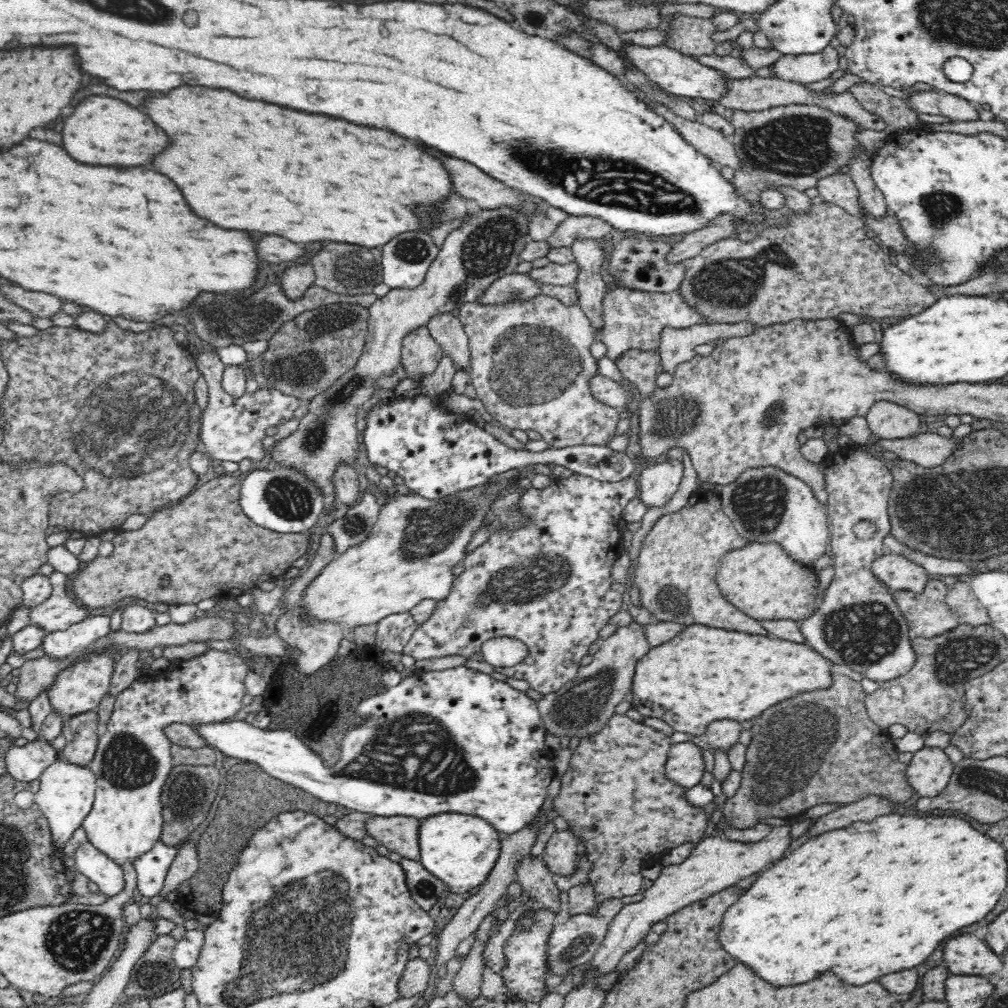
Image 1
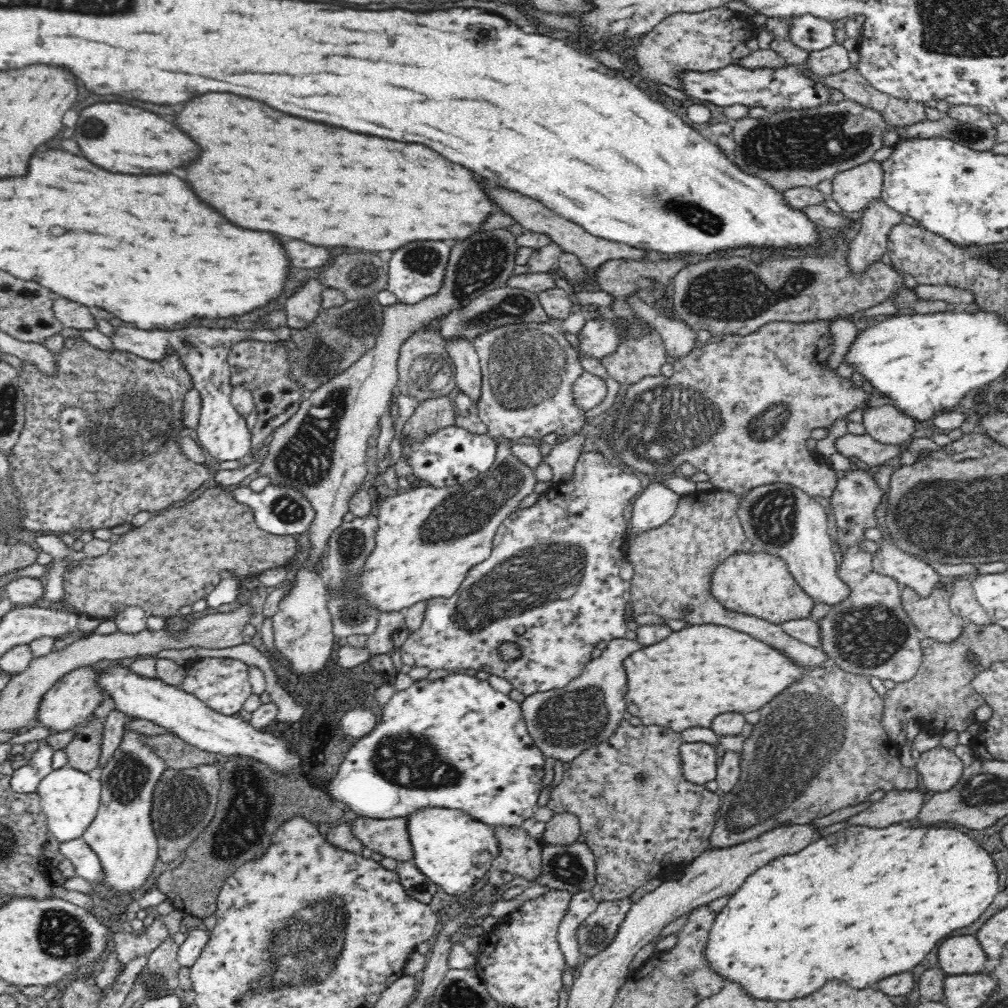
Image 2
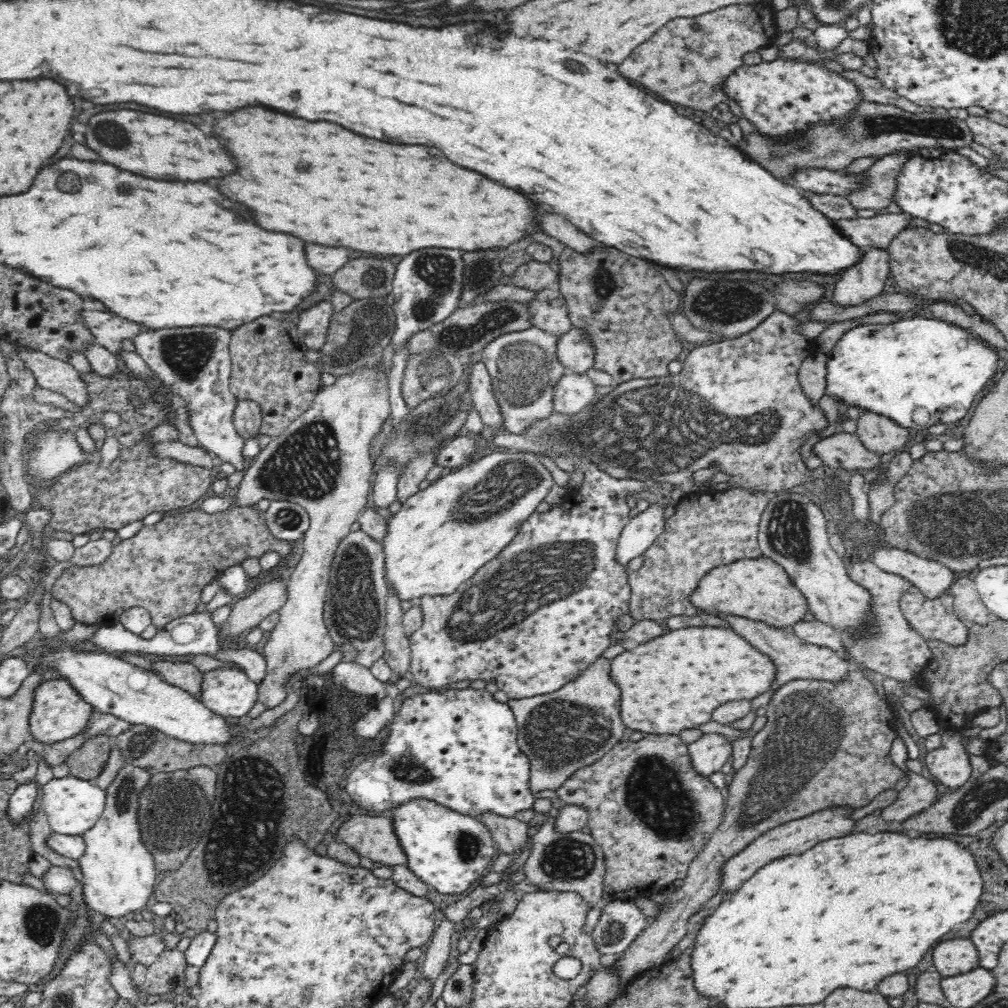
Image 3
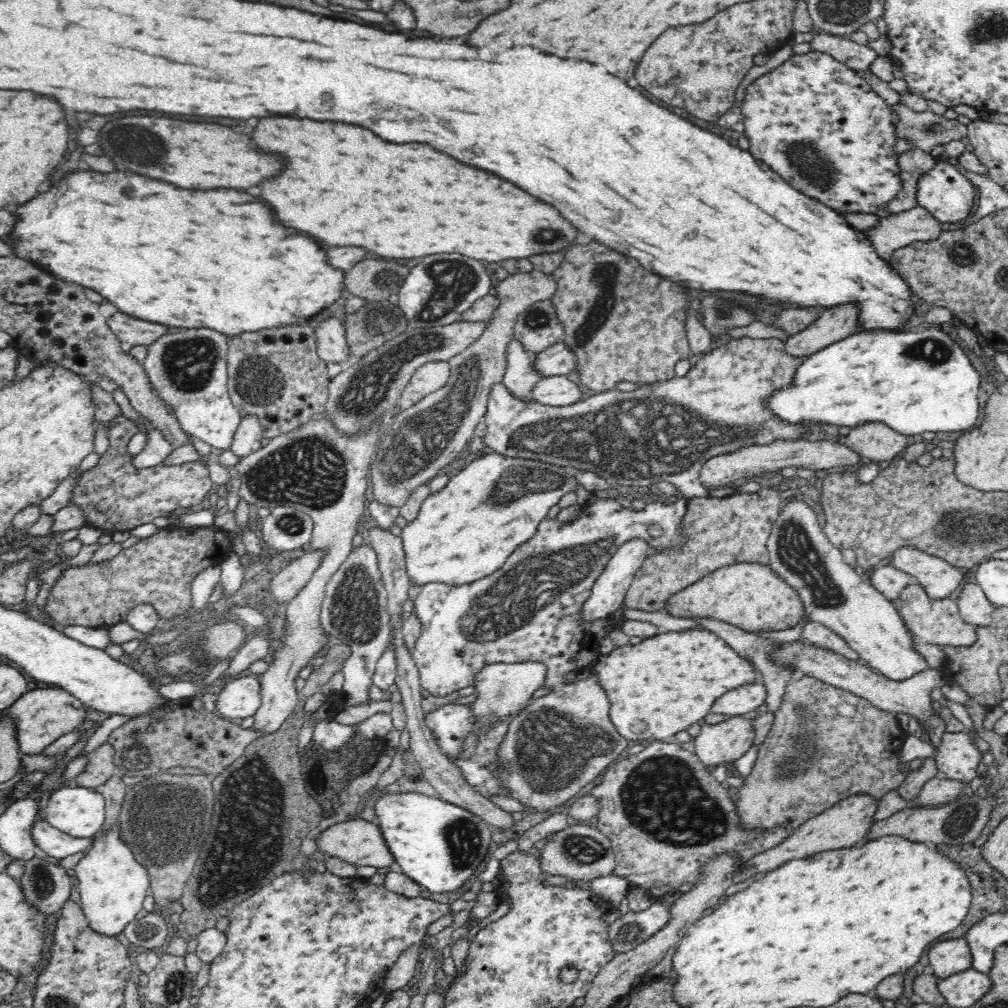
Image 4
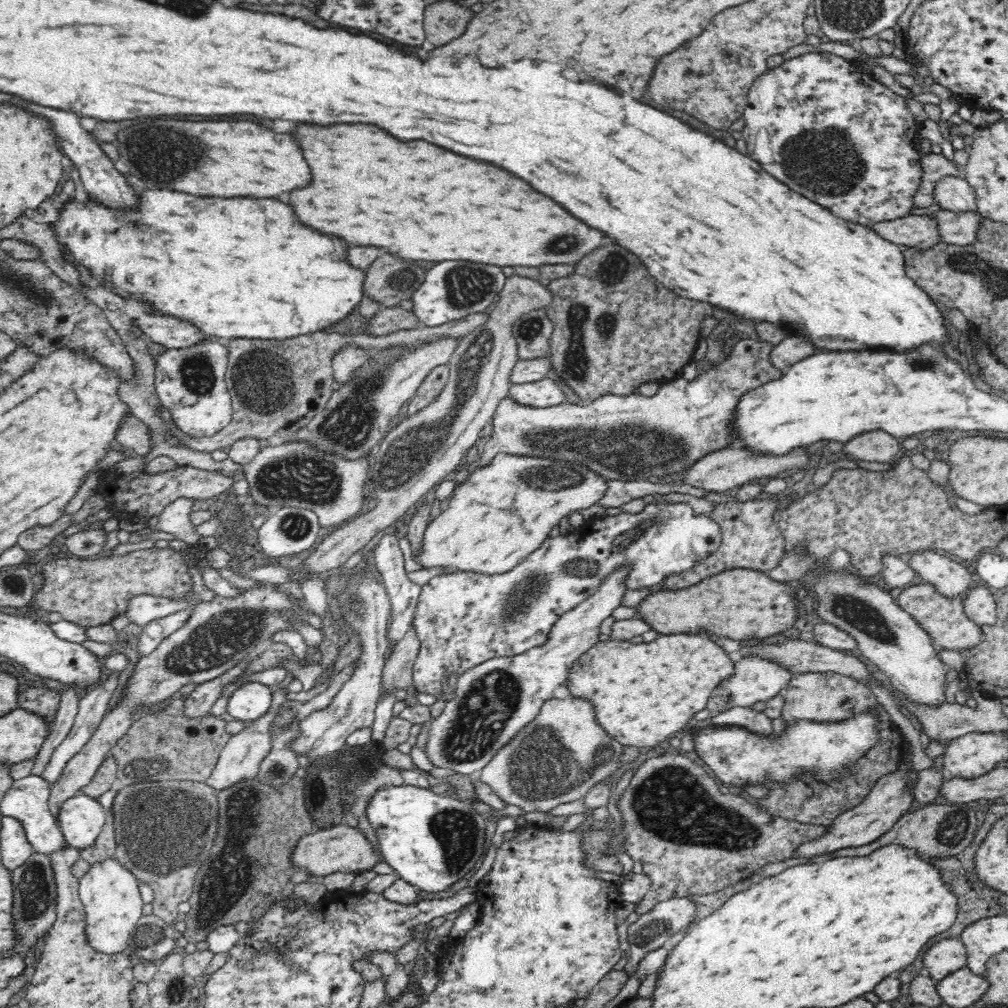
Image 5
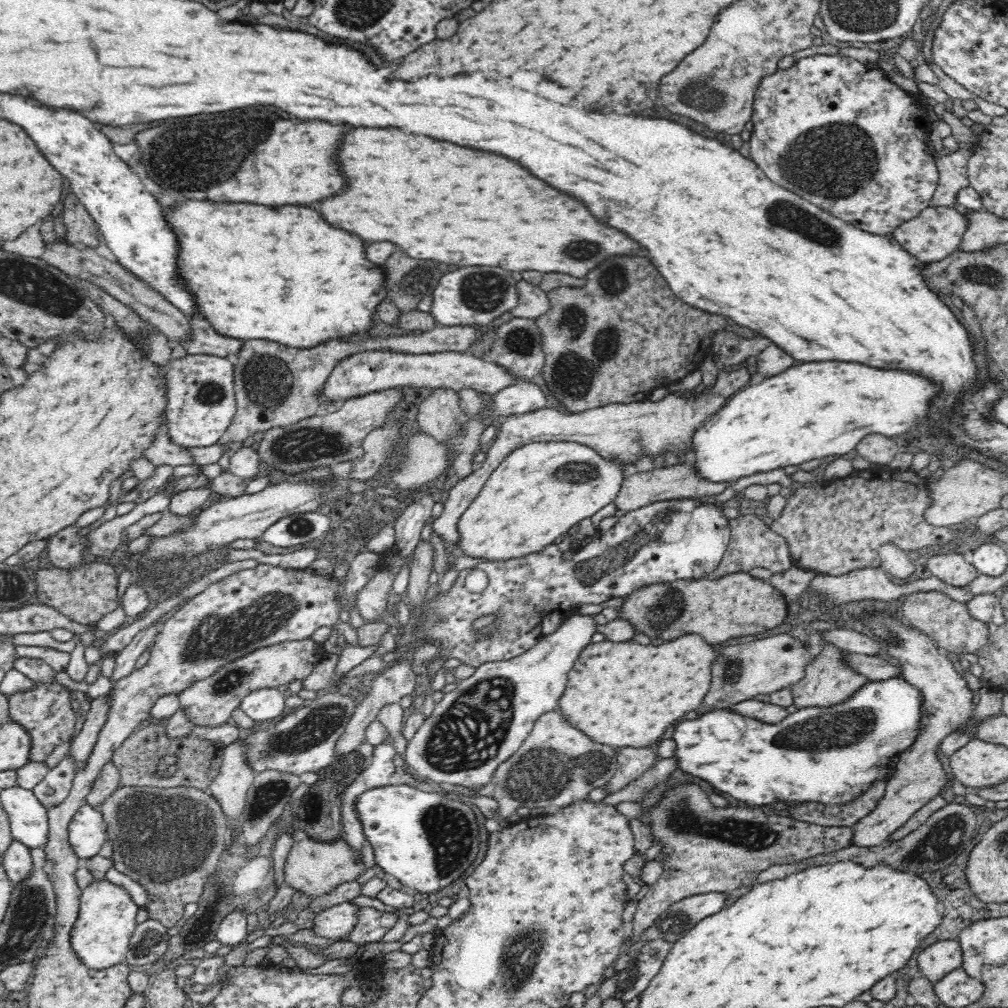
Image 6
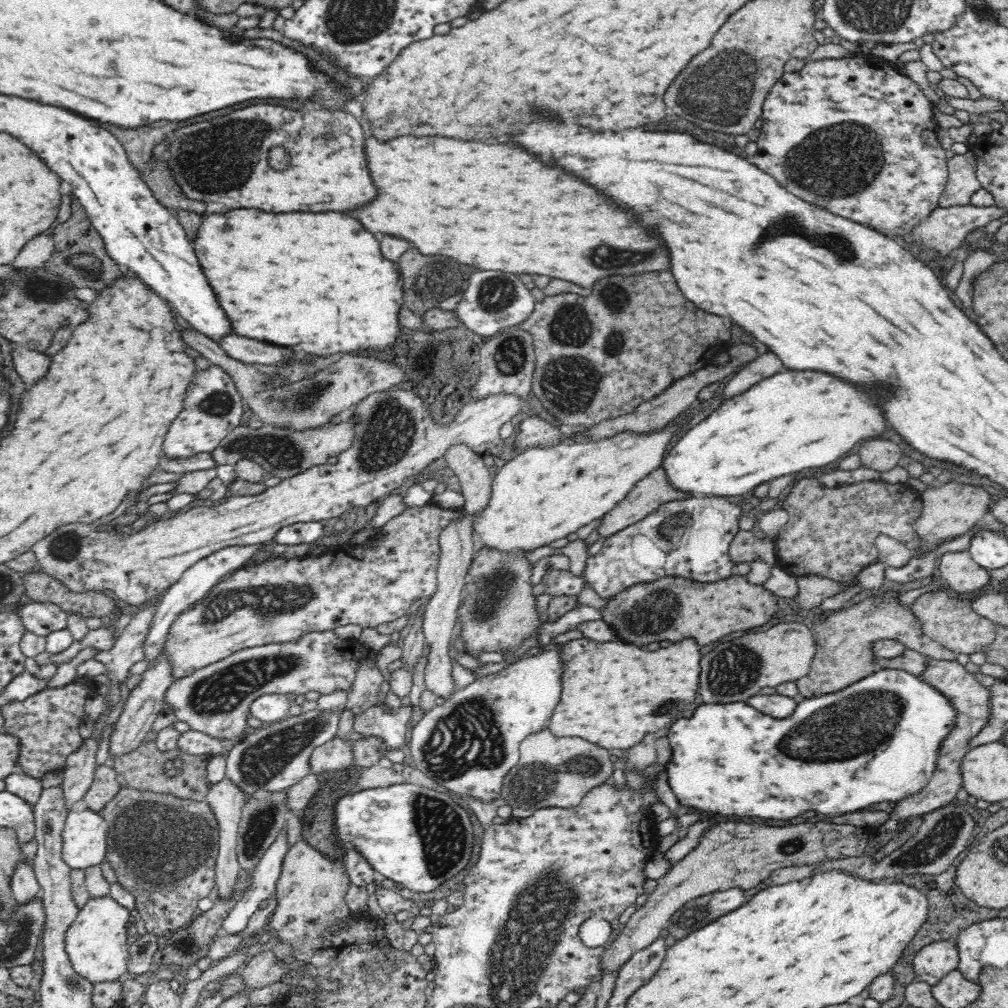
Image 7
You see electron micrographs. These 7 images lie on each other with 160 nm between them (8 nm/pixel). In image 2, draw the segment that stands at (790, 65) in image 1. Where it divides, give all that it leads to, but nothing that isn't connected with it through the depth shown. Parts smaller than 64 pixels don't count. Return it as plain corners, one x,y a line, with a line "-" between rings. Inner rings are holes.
834,43
824,50
811,52
806,68
812,74
820,74
820,76
844,72
852,67
848,53
847,48

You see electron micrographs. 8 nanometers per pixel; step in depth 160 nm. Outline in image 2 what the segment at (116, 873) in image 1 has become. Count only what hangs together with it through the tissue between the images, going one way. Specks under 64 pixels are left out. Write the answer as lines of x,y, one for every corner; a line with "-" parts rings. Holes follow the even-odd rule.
81,837
60,843
59,852
74,866
76,876
92,882
103,878
98,856

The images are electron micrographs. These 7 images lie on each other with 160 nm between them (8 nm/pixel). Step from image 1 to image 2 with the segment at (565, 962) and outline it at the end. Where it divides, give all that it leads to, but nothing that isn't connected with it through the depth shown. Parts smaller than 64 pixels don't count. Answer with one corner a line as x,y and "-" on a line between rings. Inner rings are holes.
628,897
598,903
596,910
577,930
580,952
588,957
594,957
610,946
633,904

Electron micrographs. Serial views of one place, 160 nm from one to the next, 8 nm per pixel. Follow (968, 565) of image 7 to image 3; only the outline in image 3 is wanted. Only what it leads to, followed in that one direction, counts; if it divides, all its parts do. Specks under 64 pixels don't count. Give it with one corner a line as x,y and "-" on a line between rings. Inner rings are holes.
880,547
874,551
873,563
884,572
910,580
912,586
932,600
944,595
954,582
954,571
951,568
908,550

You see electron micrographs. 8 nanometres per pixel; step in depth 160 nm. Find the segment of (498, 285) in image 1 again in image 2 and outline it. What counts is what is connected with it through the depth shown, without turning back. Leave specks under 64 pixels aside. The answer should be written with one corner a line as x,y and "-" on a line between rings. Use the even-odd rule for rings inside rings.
504,286
485,292
470,301
464,308
450,310
448,314
437,320
433,328
446,342
452,342
452,339
466,339
473,343
478,335
501,326
529,322
545,323
549,320
550,317
543,309
538,294

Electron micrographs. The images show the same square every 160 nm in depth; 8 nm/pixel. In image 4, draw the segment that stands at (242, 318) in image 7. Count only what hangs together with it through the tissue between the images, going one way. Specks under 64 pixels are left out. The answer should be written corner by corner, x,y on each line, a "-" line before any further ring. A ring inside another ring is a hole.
74,172
52,186
48,192
32,198
28,204
20,206
16,214
20,222
14,228
14,240
8,240
15,246
15,255
29,258
36,264
51,272
66,282
74,282
86,288
92,288
110,303
115,304
120,312
158,324
164,324
175,330
212,329
225,334
228,338
245,332
258,332
264,328
280,328
280,326
296,326
304,324
322,312
326,306
334,304
344,292
344,272
334,270
326,262
326,248
322,248
312,236
304,236
298,230
284,228
278,218
274,218
272,208
266,202
246,202
252,196
234,194
232,190
228,196
230,200
222,200
226,190
182,190
178,186
170,186
168,182
158,182
150,178
142,178
132,172
112,172
112,174
98,174
98,172

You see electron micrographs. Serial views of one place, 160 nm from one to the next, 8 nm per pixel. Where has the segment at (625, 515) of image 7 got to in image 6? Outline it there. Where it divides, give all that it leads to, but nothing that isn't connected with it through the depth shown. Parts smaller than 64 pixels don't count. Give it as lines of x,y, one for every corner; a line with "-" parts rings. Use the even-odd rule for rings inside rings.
683,463
680,465
672,465
668,467
655,467
648,472
638,472
628,476
622,484
622,488
618,496
614,499
616,508
627,512
642,508
653,502
684,499
684,498
700,498
702,496
714,496
721,494
729,484
711,484
701,480
694,473
694,463

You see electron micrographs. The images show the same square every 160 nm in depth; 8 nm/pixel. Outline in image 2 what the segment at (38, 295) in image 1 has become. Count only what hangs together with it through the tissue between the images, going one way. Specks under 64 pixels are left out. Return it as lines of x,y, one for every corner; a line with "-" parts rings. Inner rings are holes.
58,297
53,304
54,316
64,326
82,332
83,330
99,330
94,315
90,312
90,307
79,302

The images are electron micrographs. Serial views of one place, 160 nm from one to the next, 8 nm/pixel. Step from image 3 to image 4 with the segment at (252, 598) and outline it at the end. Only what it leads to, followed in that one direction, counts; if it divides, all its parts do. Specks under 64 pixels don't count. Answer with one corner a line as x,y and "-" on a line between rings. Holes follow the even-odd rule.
308,547
303,556
292,560
272,579
270,596
287,604
308,584
324,557
325,550

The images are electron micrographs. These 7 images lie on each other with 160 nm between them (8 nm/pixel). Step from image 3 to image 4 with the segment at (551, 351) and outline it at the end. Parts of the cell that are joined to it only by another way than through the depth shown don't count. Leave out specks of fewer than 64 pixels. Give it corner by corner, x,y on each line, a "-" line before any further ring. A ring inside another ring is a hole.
512,339
508,346
508,370
504,374
503,384
516,398
532,401
533,387
541,380
541,376
533,370
533,358
523,350
520,342

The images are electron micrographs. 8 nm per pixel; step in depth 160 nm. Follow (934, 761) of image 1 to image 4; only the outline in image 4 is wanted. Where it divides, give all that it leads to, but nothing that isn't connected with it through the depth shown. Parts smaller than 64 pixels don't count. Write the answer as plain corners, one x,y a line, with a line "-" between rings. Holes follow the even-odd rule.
947,732
937,746
935,761
944,778
968,782
978,777
983,766
982,753
975,743
976,732

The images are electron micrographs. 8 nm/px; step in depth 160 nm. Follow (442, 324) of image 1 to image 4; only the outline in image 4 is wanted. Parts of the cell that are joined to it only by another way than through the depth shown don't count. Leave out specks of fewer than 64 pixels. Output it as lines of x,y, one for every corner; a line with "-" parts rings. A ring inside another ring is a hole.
742,337
738,339
726,339
723,343
719,343
719,346
714,346
710,352
707,352
704,359
698,361
698,364
684,377
675,377
668,381
654,382
646,385
645,388
636,390
636,392
620,392
617,389
608,390
608,392
596,393
584,401
576,402
574,405
562,407
543,406
534,400
520,400
513,394
510,394
510,391
506,389
503,383
496,384
492,388
492,392
490,392
488,410
483,419
483,422
487,426
486,434
483,436
484,444
486,444
488,452
506,455
510,458
538,460
566,468
571,467
578,471
597,474
599,478
606,480
614,478
618,484
624,484
624,486
636,486
636,484
638,486
648,486
648,484
664,480
664,482
672,483
675,487
678,487
678,490
687,499
702,497
706,495
706,487
700,481
700,470
704,462
709,458
714,458
714,455
718,454
730,454
732,450
738,450
742,446
770,444
774,440
796,440
796,438
801,438
800,435
802,432
808,430
806,425
790,426
790,424
785,424
782,420
773,416
769,408
763,406
764,398
768,398
772,392
792,385
796,370
798,366
802,365
803,360
803,358
789,356
785,352
785,342
779,338
757,339

